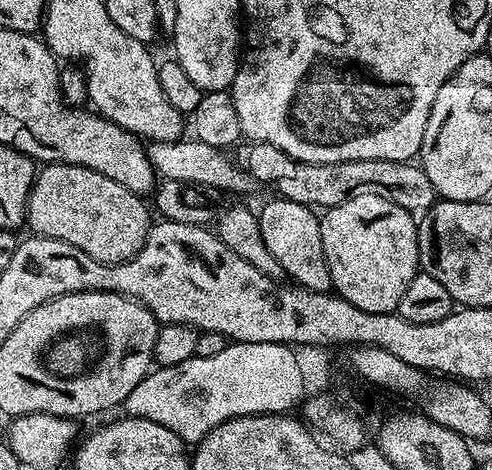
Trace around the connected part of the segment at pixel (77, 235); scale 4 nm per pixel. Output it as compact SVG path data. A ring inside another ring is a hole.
M64 162L46 163L36 173L27 198L26 225L41 238L56 238L81 248L81 252L105 264L128 262L145 244L153 225L153 214L140 195L129 192L117 180ZM148 210L148 211L147 211Z

